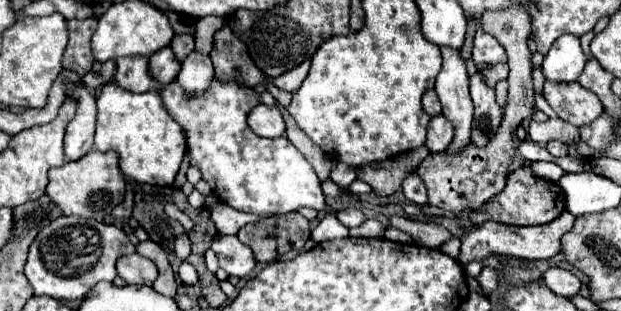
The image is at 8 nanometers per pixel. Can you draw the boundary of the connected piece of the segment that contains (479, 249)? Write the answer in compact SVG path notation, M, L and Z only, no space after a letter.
M563 211L561 217L539 227L509 227L503 223L489 221L487 225L479 225L475 227L475 231L463 235L461 253L457 261L461 263L461 267L467 267L469 261L481 261L489 253L511 255L511 257L521 257L521 259L551 259L557 253L561 253L561 237L573 227L573 223L575 223L575 217L569 211Z

